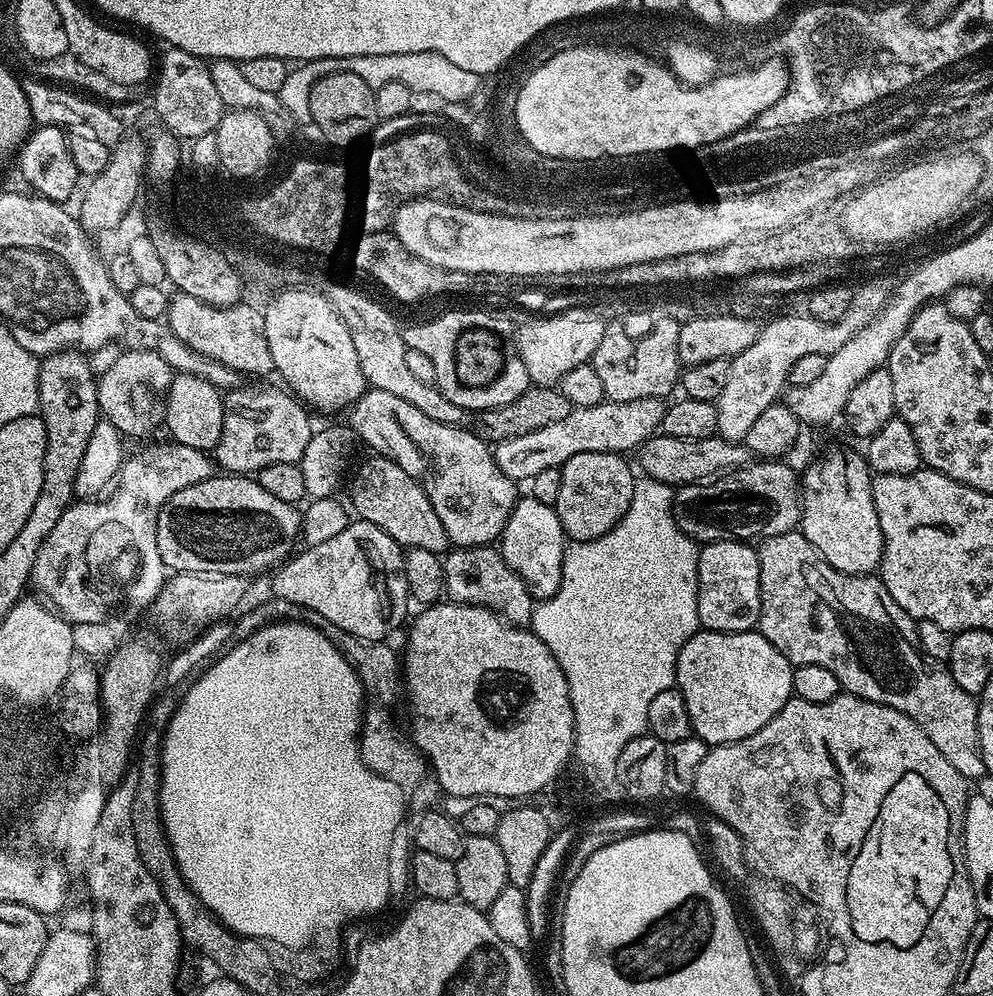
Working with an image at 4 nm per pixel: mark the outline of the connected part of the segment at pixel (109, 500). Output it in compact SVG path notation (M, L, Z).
M175 442L167 443L154 445L149 452L141 454L140 460L125 459L118 477L120 489L117 492L109 491L103 498L80 498L69 504L62 518L58 518L58 526L54 526L54 530L46 534L46 542L38 546L38 558L34 558L32 567L31 587L36 587L41 592L37 593L69 624L107 621L116 588L124 587L124 600L130 607L147 609L164 586L166 569L162 554L158 554L156 537L158 514L175 492L208 480L214 474L214 460L209 453Z

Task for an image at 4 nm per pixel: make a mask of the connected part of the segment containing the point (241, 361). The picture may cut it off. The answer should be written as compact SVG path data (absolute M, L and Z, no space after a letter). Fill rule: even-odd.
M177 291L169 299L168 314L166 322L190 350L202 354L206 358L214 358L214 362L222 362L230 366L230 370L248 376L268 376L274 372L274 358L270 358L270 342L266 342L266 326L264 325L264 313L252 304L239 302L228 307L218 305L208 305L206 302L199 301L198 298L191 297L190 294Z

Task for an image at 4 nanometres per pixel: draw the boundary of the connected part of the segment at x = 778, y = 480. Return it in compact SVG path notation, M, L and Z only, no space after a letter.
M764 458L707 482L686 484L674 492L676 521L687 536L700 542L742 540L759 542L793 531L800 523L802 480L790 465Z

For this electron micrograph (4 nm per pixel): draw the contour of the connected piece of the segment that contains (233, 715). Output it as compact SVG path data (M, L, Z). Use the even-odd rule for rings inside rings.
M289 620L259 628L250 634L250 638L235 641L187 685L189 688L174 710L164 732L164 741L160 744L160 820L185 882L213 916L237 936L248 936L265 945L279 971L281 968L286 975L296 975L300 980L320 980L330 975L332 967L340 960L340 931L351 920L372 916L388 904L388 895L392 892L392 880L388 877L388 851L404 820L406 792L394 786L394 782L369 775L358 766L356 743L360 733L356 723L360 699L364 697L362 682L347 656L332 643L327 631L319 632L308 623Z

